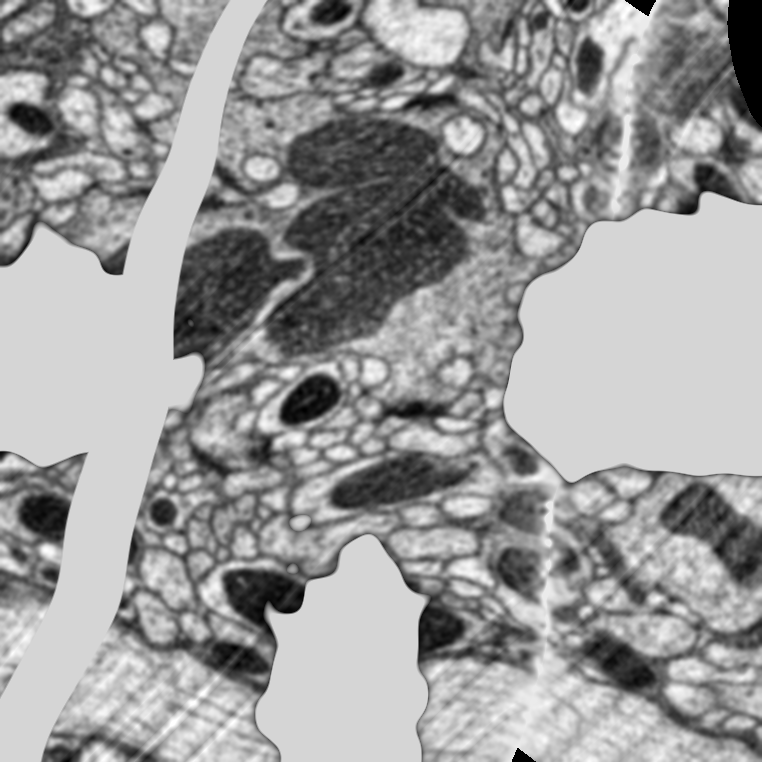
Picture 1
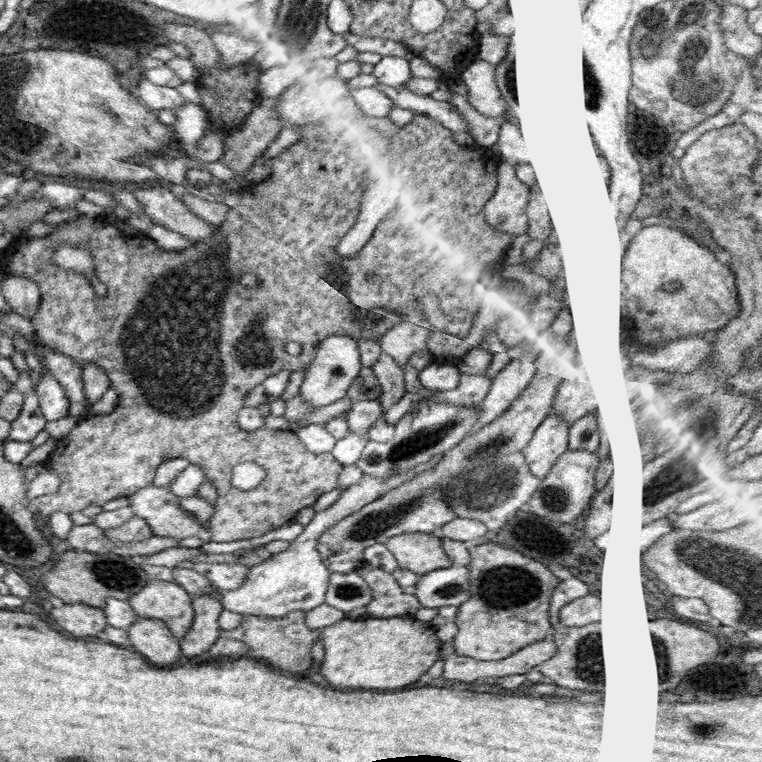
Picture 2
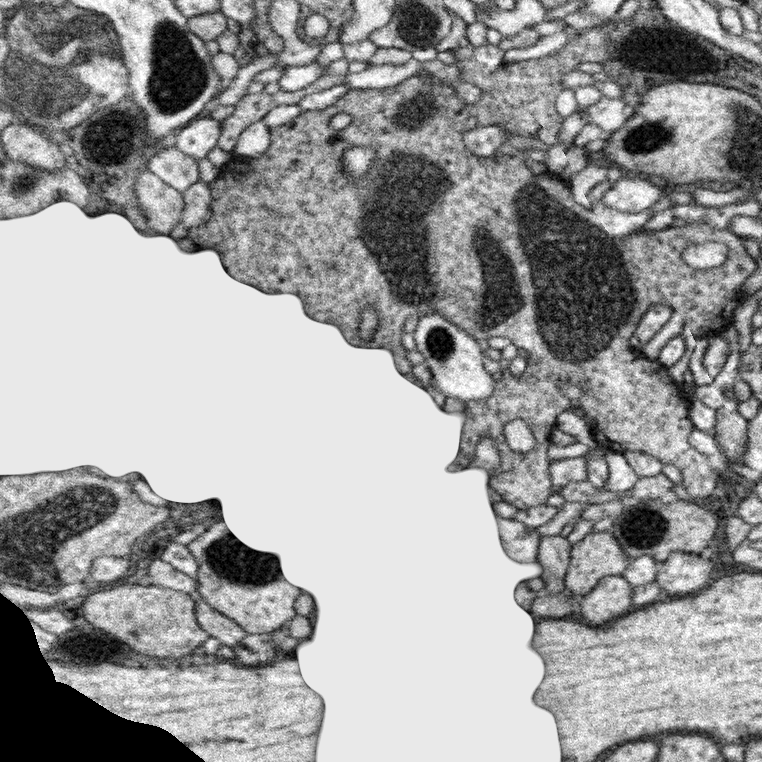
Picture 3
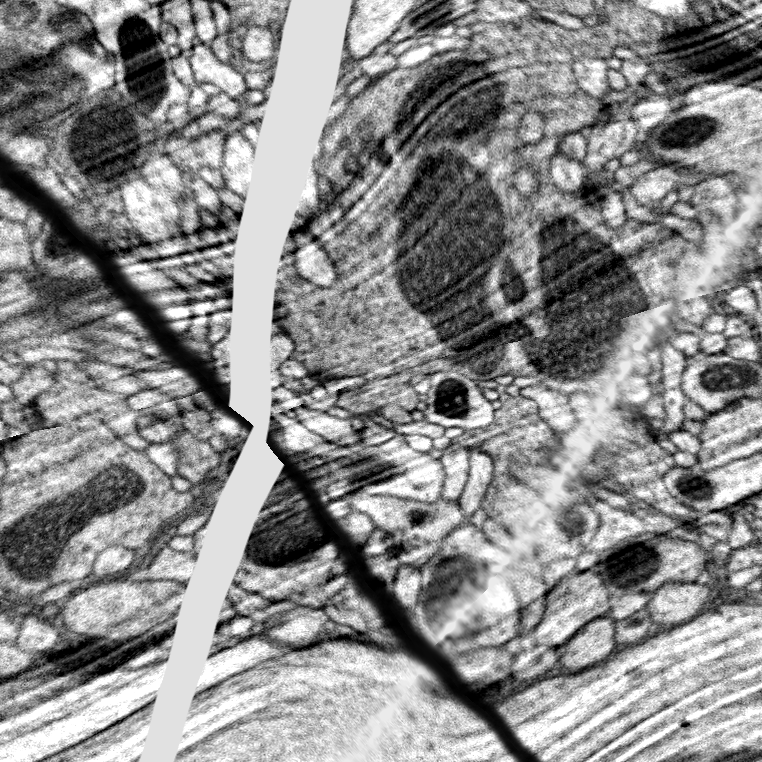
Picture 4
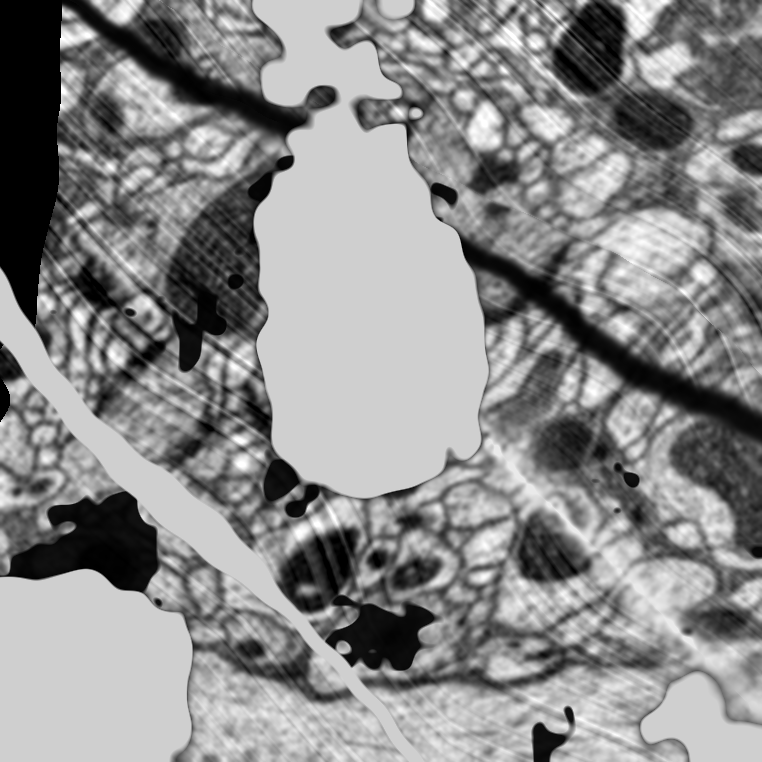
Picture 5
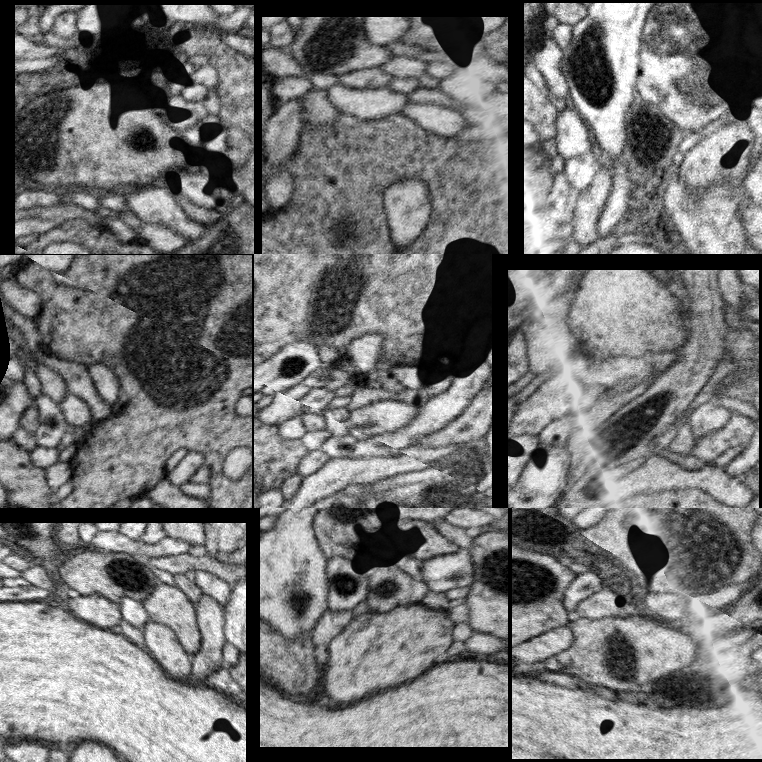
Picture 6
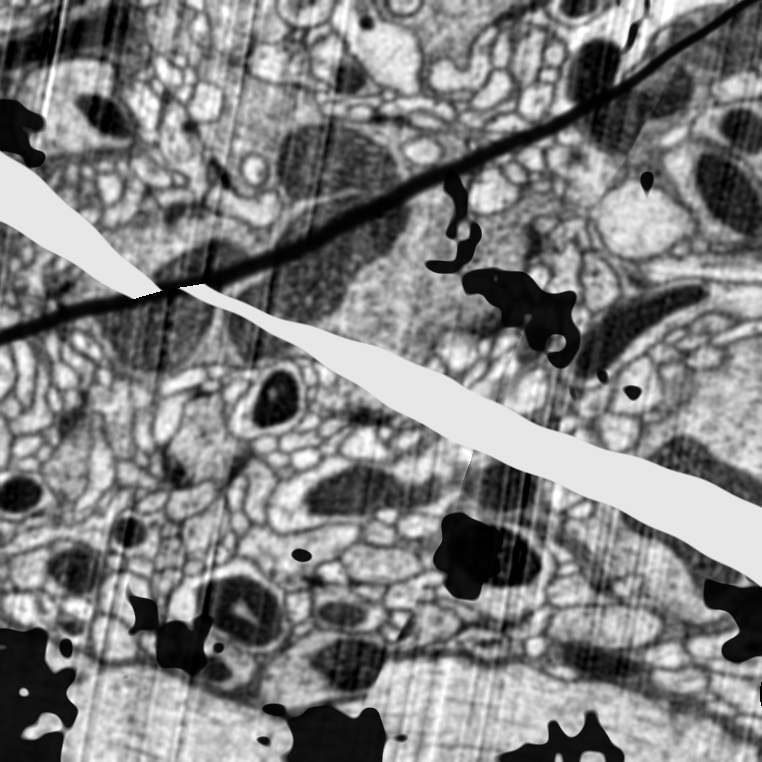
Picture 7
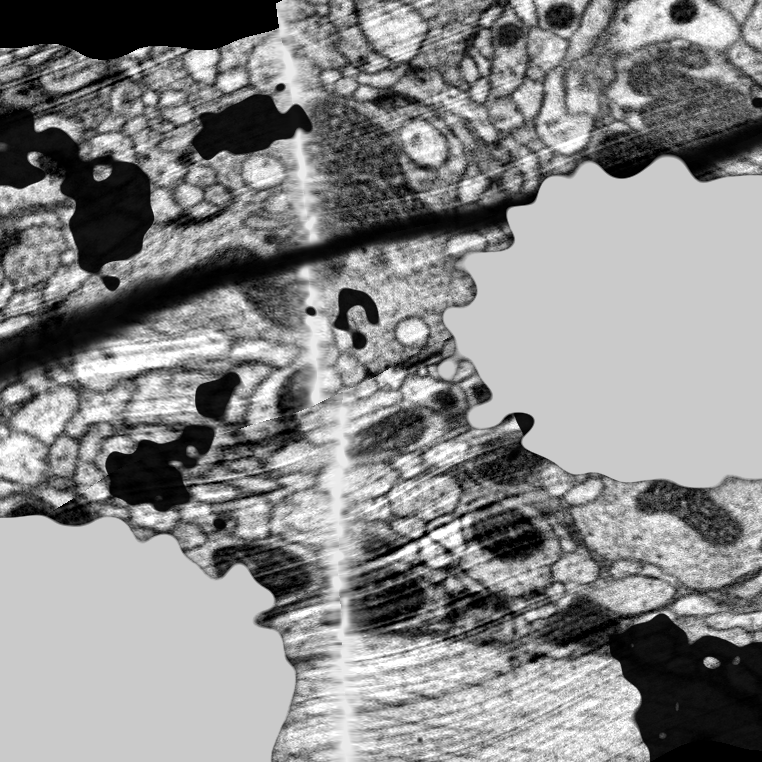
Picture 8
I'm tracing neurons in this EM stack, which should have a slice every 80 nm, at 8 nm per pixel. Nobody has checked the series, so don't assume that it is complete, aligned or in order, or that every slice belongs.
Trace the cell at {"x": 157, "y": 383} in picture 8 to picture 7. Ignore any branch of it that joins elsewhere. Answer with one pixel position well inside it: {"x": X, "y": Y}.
{"x": 201, "y": 449}

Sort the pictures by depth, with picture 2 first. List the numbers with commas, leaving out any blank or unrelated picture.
2, 6, 3, 5, 4, 7, 1, 8

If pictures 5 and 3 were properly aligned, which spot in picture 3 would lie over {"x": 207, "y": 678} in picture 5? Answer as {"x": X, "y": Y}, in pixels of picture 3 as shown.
{"x": 553, "y": 646}

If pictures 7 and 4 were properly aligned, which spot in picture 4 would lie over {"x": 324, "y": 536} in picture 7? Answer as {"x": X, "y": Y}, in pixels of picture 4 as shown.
{"x": 391, "y": 508}

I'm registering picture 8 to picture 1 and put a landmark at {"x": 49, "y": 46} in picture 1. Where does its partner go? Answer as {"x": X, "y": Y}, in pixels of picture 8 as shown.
{"x": 93, "y": 92}

